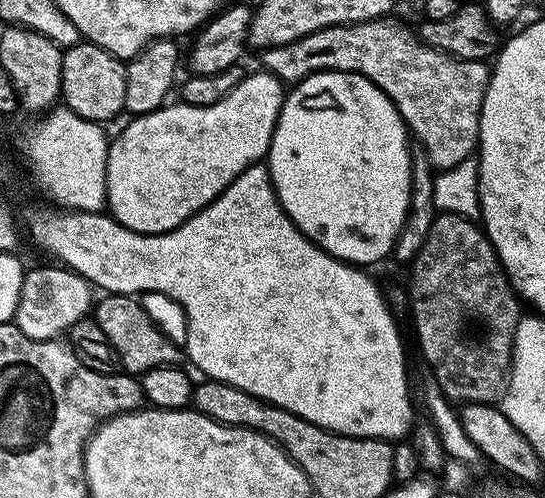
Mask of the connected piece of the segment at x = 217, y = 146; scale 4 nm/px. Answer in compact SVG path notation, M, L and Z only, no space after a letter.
M259 71L259 73L251 72L247 75L227 97L220 99L220 103L212 103L212 107L192 107L181 103L175 103L175 105L170 103L161 109L157 109L155 113L144 113L130 119L130 122L119 131L118 138L115 141L113 138L109 142L106 151L106 205L114 220L137 233L170 233L176 227L180 227L188 218L200 212L205 205L215 201L249 165L259 164L269 154L270 140L282 110L283 100L283 82L279 81L273 73Z

